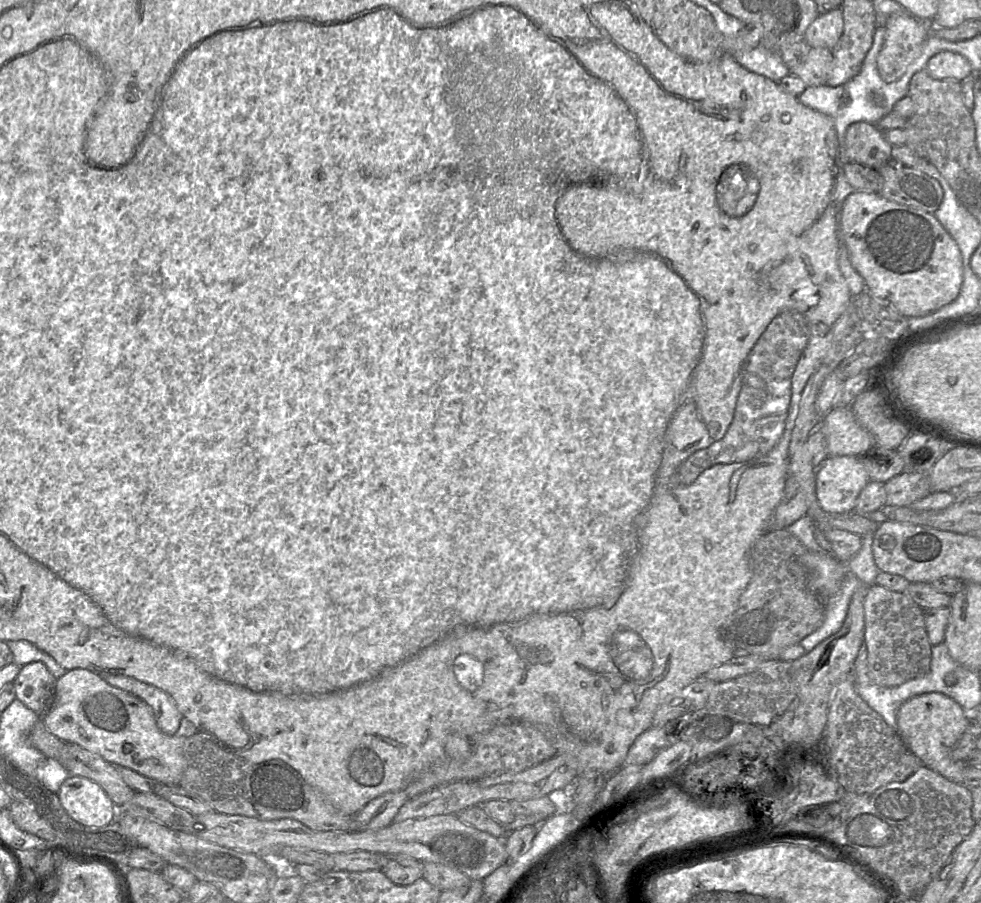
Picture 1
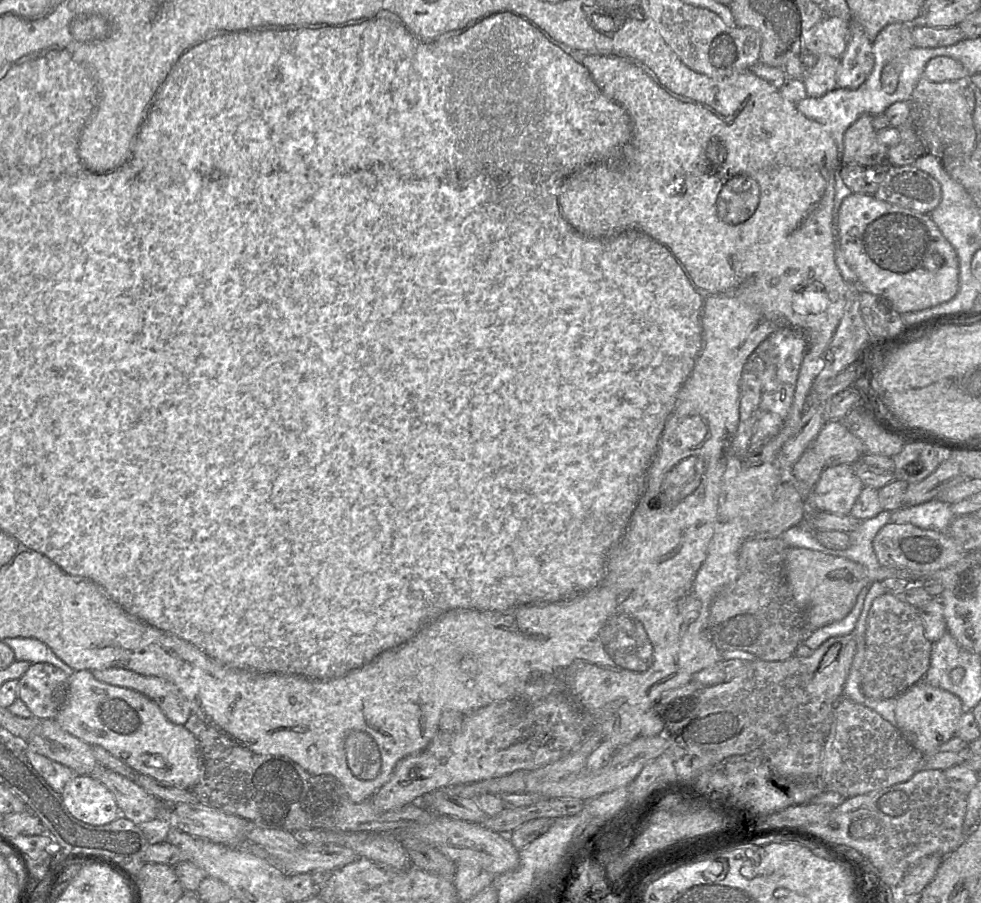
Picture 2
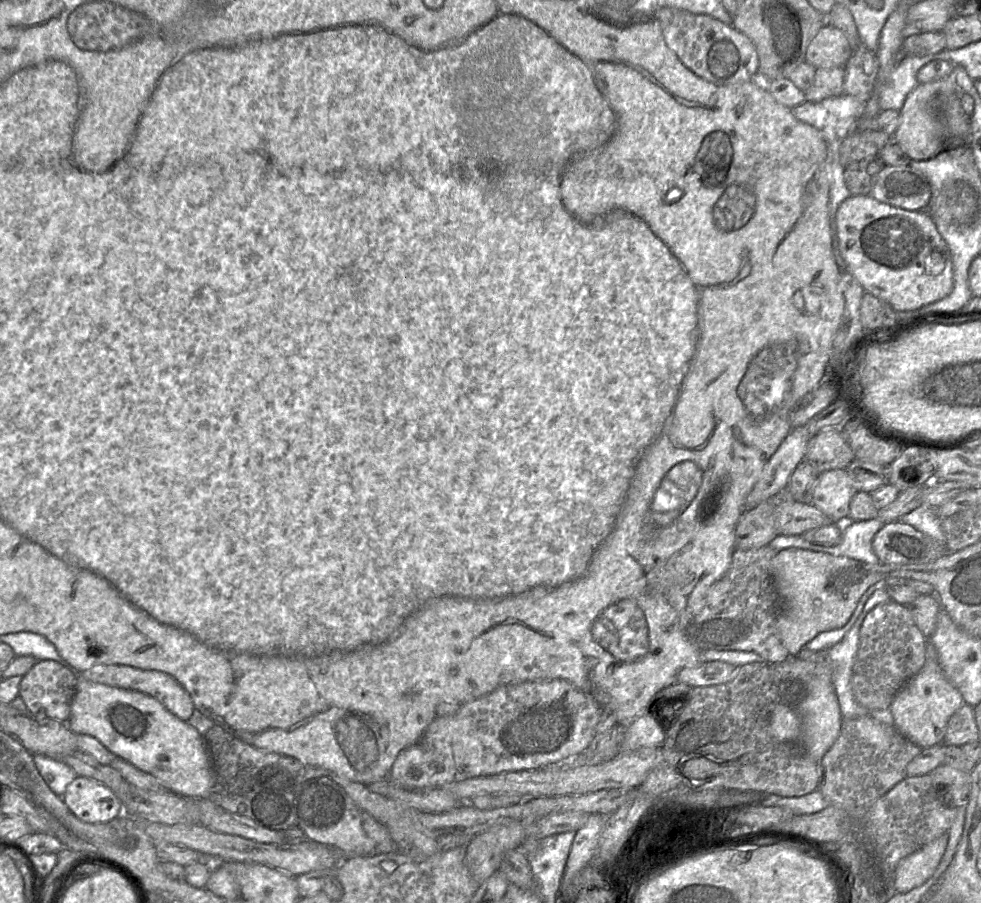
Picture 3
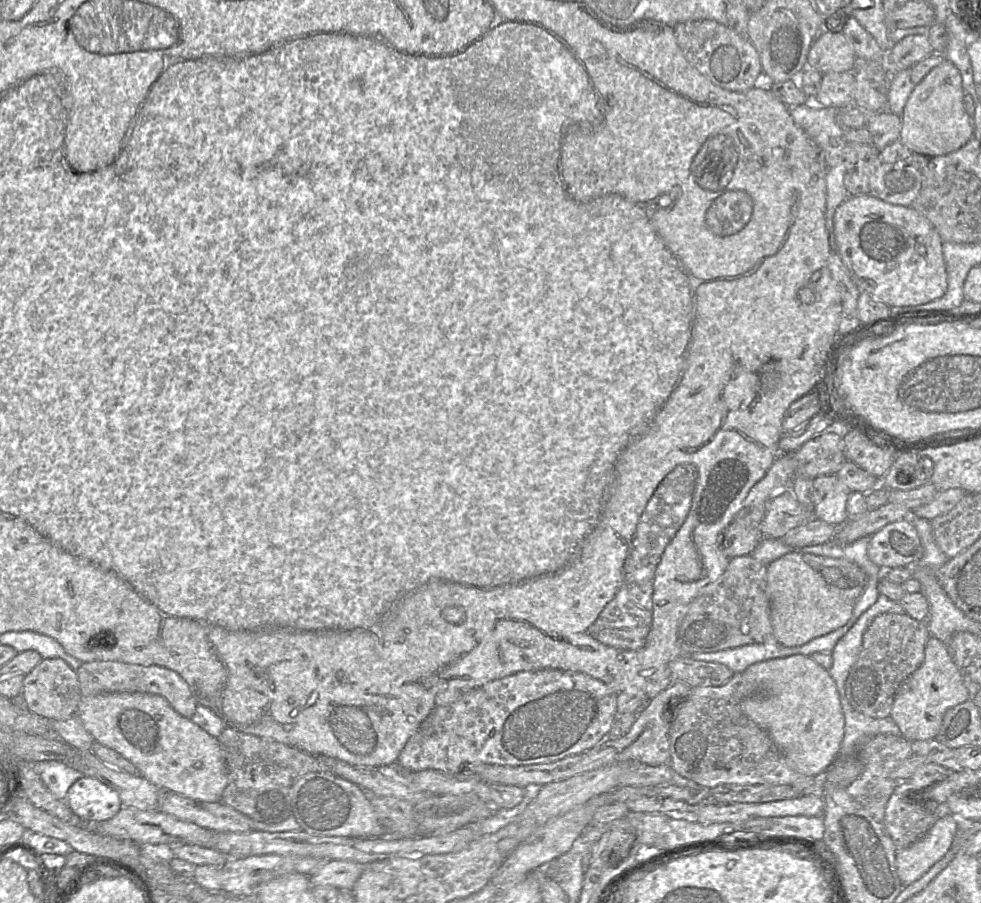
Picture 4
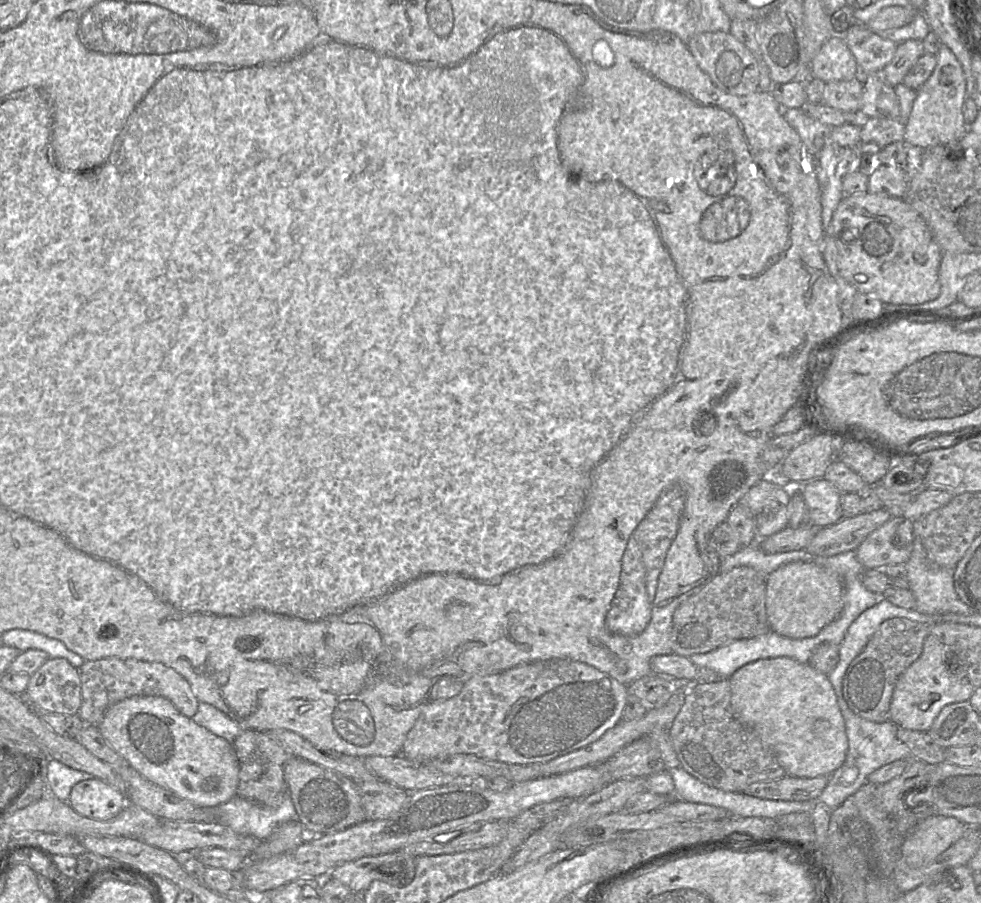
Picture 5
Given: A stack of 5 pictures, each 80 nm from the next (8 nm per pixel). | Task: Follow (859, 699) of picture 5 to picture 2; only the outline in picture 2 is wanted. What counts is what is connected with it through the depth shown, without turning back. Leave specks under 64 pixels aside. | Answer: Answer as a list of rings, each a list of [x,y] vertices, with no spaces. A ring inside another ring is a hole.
[[[890,591],[875,598],[865,631],[865,659],[861,668],[861,690],[873,699],[897,697],[922,680],[931,661],[932,643],[925,637],[918,607],[896,598]]]

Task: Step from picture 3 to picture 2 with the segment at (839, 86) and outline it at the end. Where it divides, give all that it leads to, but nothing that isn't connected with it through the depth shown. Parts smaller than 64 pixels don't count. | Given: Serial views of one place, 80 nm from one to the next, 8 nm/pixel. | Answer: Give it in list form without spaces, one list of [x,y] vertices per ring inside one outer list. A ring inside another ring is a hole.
[[[820,55],[808,75],[803,79],[807,96],[821,97],[837,88],[837,70],[840,59],[829,55]]]

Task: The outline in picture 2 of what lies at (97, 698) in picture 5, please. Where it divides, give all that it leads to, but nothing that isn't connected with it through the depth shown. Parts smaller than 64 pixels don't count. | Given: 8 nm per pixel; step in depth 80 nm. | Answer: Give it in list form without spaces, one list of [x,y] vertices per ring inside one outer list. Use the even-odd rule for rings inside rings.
[[[115,667],[91,672],[101,682],[129,688],[145,695],[154,701],[174,724],[184,725],[192,713],[180,690],[165,679]]]

